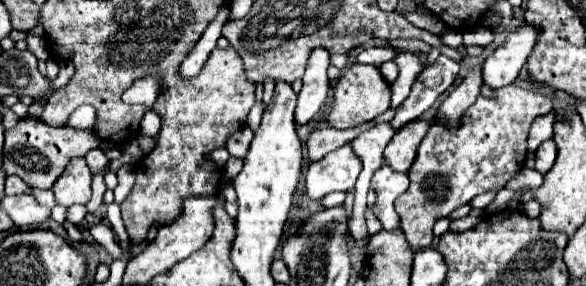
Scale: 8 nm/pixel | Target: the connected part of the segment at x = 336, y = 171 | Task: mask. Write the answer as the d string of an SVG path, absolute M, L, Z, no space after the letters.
M352 144L328 152L322 160L312 162L306 176L306 192L312 200L322 200L326 194L336 190L352 190L362 170L360 158L352 152Z

